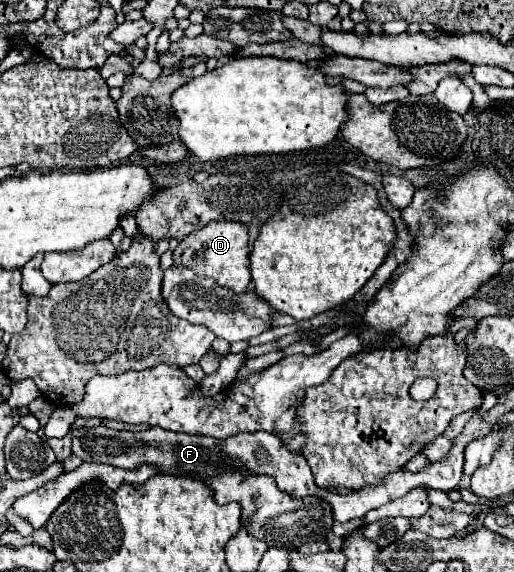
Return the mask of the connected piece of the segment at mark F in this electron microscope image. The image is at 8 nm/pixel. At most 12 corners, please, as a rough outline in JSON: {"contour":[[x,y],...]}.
{"contour":[[153,426],[71,430],[83,462],[163,474],[271,476],[319,494],[309,464],[269,432],[225,440]]}

